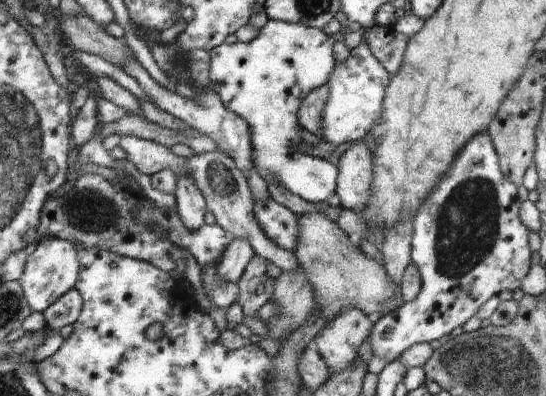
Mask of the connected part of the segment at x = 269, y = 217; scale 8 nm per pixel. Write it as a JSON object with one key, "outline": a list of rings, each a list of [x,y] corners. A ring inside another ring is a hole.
{"outline":[[[271,197],[255,202],[255,216],[263,232],[287,252],[293,252],[299,239],[297,234],[297,215],[280,205]]]}

